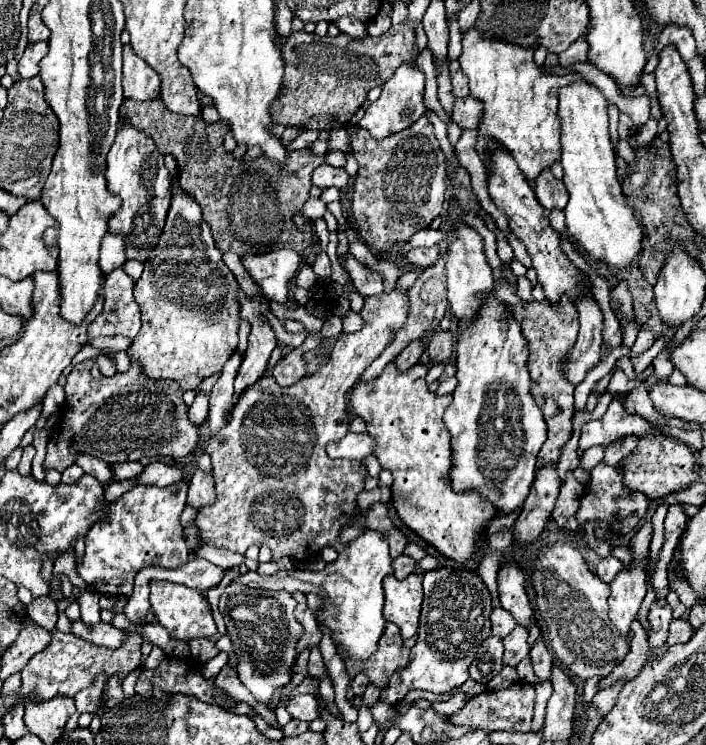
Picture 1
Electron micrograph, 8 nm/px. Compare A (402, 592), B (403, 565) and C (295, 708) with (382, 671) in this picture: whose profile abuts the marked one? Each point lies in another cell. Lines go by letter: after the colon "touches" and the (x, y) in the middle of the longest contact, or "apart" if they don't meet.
A: touches (397, 627)
B: apart
C: apart

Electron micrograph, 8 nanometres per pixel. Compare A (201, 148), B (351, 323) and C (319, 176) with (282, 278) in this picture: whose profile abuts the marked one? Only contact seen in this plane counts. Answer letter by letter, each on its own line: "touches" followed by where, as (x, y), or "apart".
A: touches (271, 250)
B: apart
C: apart

